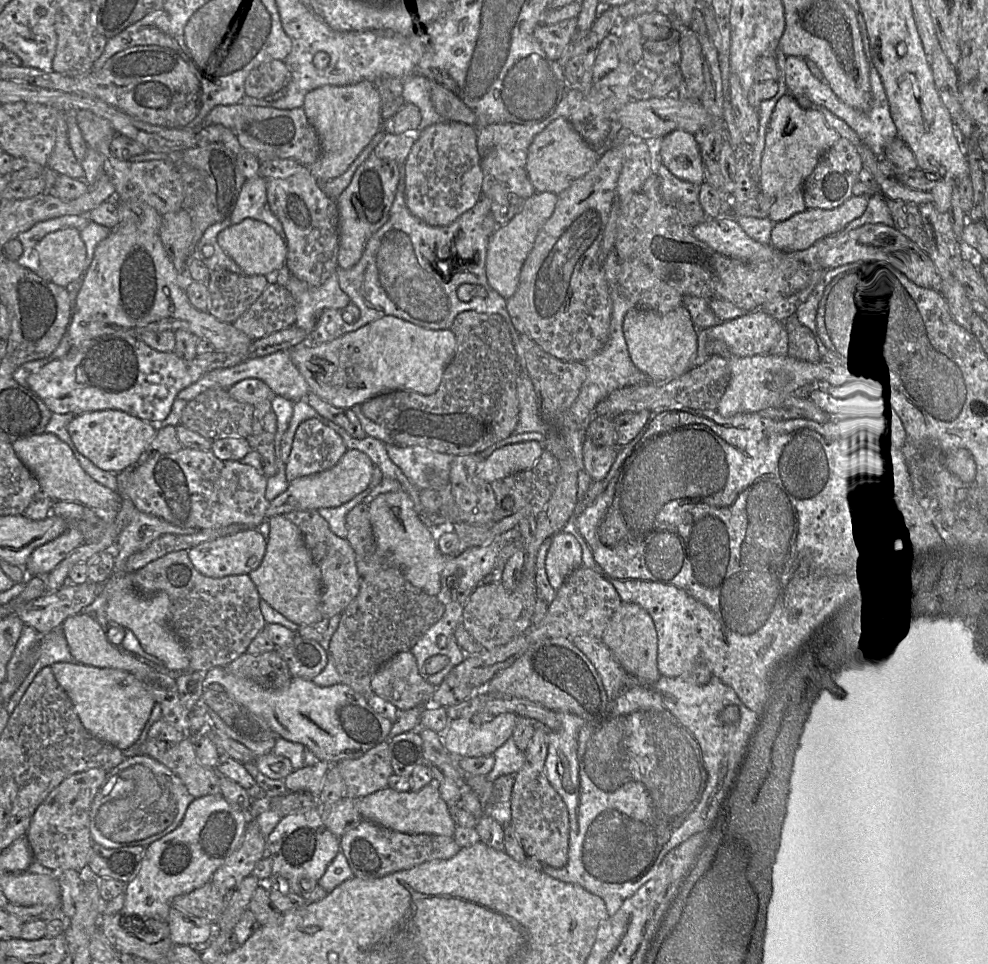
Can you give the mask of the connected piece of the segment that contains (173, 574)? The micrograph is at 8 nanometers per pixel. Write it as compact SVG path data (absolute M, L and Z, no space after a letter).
M187 550L168 553L132 573L132 586L142 595L164 591L170 598L170 626L189 657L190 671L208 671L213 667L225 667L245 654L255 636L265 628L261 613L260 595L249 575L210 578L199 573L188 557Z

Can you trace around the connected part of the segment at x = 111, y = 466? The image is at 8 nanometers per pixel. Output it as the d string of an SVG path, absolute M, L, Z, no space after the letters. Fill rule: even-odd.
M121 410L89 411L75 415L67 426L70 438L80 454L102 470L118 474L138 464L156 434L150 422Z

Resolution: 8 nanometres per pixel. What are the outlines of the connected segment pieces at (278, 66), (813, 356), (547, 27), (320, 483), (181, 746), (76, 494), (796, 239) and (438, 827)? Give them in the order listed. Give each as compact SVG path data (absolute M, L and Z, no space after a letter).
M285 60L267 61L249 74L245 81L245 94L255 99L265 99L286 88L290 77Z
M797 313L783 323L788 335L788 356L811 363L823 361L814 333L800 323Z
M577 17L566 19L555 24L539 24L534 36L539 41L546 55L558 60L577 32Z
M356 449L347 450L332 468L290 482L285 492L269 502L266 518L291 511L338 507L366 489L372 478L374 466L365 453Z
M189 737L178 743L147 738L140 746L138 755L152 757L168 767L194 798L221 794L220 780L214 768L203 766L198 761Z
M42 433L12 443L13 450L21 462L38 480L41 492L53 501L78 502L93 510L100 518L115 518L121 508L117 492L101 485L82 469L69 446L55 434Z
M853 195L842 205L833 209L806 208L786 220L774 224L771 231L771 245L779 250L790 252L805 250L821 239L842 231L848 223L860 217L866 210L872 195Z
M428 784L418 791L399 792L388 786L357 800L357 808L364 820L371 821L385 828L406 834L433 834L452 837L455 823L451 818L448 805L442 799L436 784Z

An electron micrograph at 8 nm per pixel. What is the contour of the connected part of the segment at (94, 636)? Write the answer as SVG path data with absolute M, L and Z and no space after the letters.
M77 614L68 617L61 625L69 650L75 662L100 668L125 670L136 677L147 675L152 667L141 662L136 655L112 645L106 636L106 630L91 616Z

